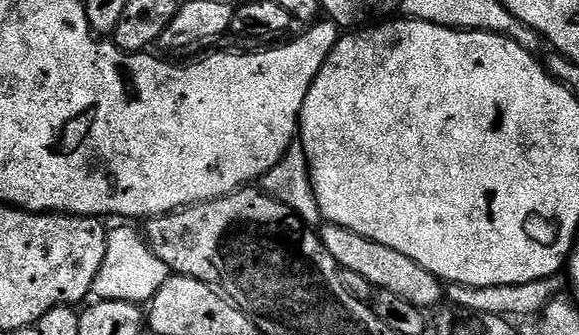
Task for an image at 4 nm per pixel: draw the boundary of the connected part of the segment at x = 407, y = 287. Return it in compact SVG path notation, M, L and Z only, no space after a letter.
M323 224L320 236L328 255L336 259L339 269L360 275L374 289L392 291L392 295L408 299L408 303L423 311L437 310L443 304L443 282L432 275L432 271L424 271L420 263L408 259L408 255L400 255L400 251L392 251L392 247L384 247L384 243L372 243L372 239L364 239L364 235L356 235L356 231L348 231L339 225Z

